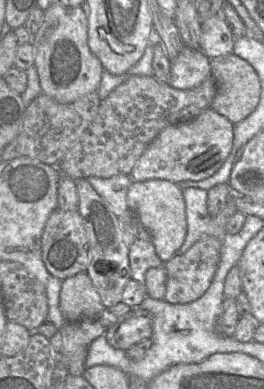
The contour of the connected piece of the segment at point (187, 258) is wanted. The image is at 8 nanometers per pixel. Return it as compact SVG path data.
M209 236L197 241L184 254L175 255L165 263L166 293L164 300L171 304L187 304L202 297L212 283L220 262L221 241Z

